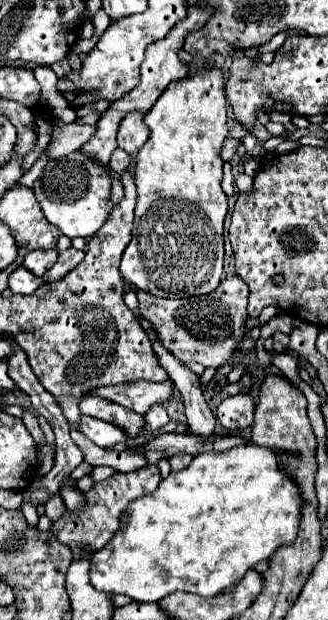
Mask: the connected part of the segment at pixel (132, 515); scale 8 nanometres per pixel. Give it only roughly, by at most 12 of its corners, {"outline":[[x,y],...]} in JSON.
{"outline":[[253,443],[127,505],[91,585],[215,597],[291,545],[301,491]]}

